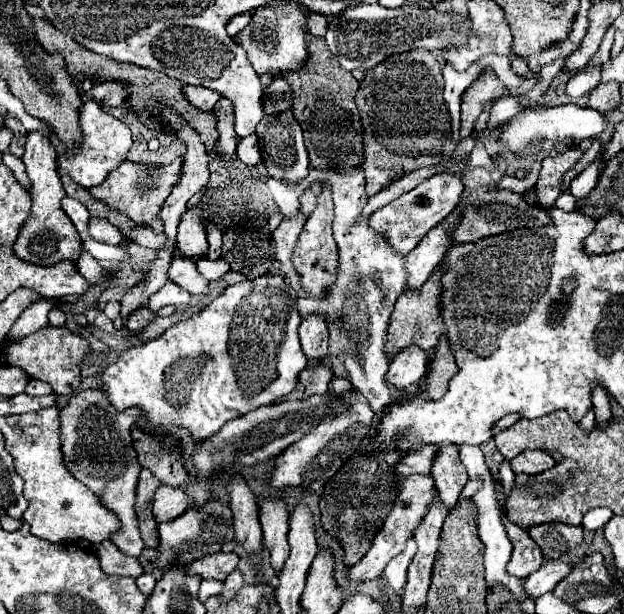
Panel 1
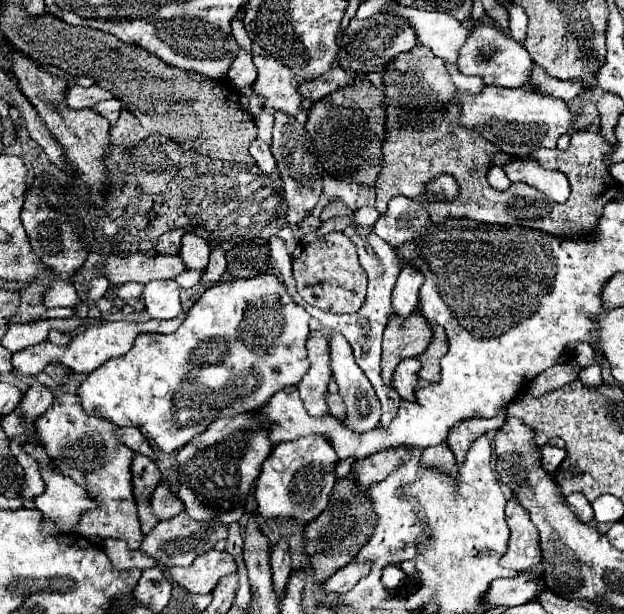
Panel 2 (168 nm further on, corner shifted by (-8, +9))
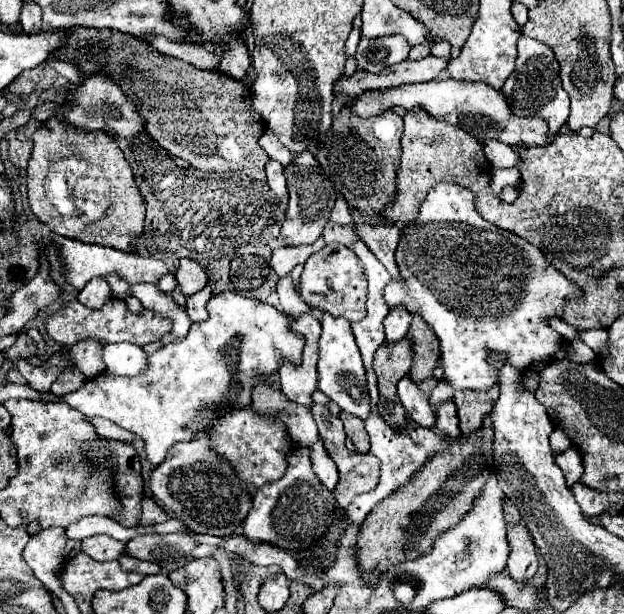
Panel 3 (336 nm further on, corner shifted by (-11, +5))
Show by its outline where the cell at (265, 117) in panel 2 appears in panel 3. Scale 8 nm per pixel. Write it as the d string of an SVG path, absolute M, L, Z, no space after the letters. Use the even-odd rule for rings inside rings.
M271 130L263 132L263 138L259 138L259 146L269 154L269 158L281 162L283 166L289 166L293 160L293 154L279 142L279 138L275 138L275 134L271 134Z

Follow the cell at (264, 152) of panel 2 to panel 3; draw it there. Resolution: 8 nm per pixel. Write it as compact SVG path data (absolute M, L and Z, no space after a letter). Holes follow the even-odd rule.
M269 160L265 166L267 172L267 184L269 188L279 196L285 198L287 196L287 186L285 186L285 176L283 176L283 166L279 166L279 162Z

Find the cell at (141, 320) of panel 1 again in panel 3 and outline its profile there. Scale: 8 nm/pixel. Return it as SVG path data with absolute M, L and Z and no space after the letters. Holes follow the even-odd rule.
M109 276L107 282L109 282L109 286L111 286L115 298L125 300L127 296L131 296L131 292L129 292L129 284L127 284L125 280L121 280L121 278L117 278L117 276Z

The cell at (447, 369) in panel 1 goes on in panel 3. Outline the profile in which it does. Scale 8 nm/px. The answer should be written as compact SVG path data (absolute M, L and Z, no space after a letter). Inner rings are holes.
M413 314L413 324L409 328L409 338L413 338L415 346L415 358L413 366L409 370L409 376L413 382L421 382L427 378L433 378L433 370L437 368L441 360L441 350L439 350L439 338L435 338L435 332L419 314Z

